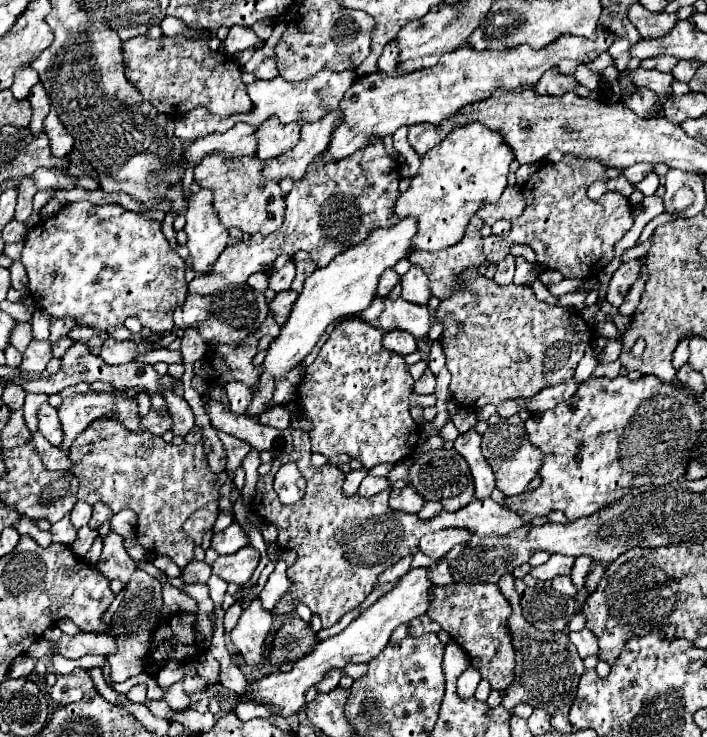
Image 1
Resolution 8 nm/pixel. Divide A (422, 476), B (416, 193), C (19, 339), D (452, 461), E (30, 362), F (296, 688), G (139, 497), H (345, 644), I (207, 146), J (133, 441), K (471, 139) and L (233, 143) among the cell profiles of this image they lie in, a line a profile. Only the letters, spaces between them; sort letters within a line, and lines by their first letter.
A D
B K
C
E
F H
G J
I L

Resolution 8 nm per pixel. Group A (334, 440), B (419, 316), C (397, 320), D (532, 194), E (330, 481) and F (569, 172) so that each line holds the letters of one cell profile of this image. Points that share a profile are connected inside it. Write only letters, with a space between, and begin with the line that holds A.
A
B C
D F
E

